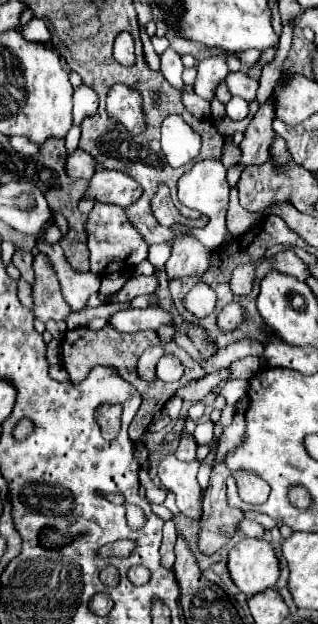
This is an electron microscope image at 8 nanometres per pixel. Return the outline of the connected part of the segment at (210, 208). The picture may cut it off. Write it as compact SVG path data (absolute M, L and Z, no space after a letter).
M203 160L203 162L195 162L195 166L185 172L179 180L179 202L189 206L189 208L197 208L201 210L201 214L209 216L209 224L204 228L190 228L188 226L175 224L170 227L176 238L184 236L192 236L195 240L203 242L203 246L207 246L209 250L219 248L219 244L225 238L225 212L227 212L227 202L229 202L229 184L227 184L227 168L219 162L219 160Z

